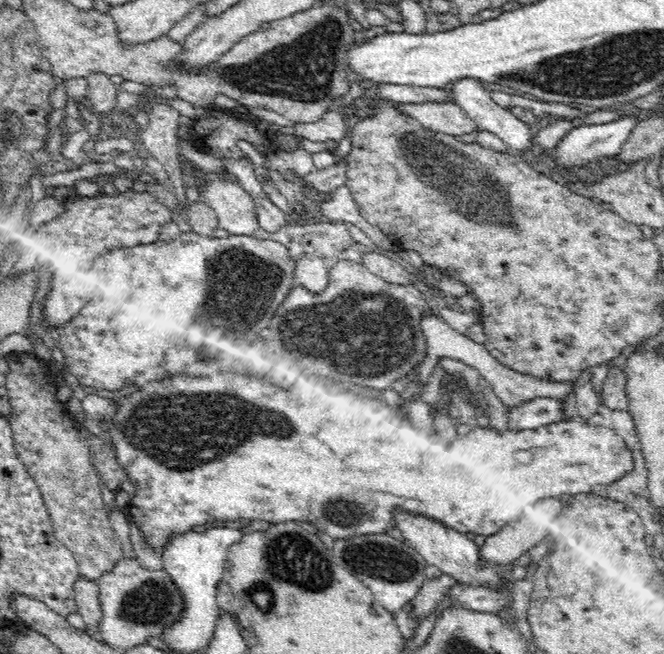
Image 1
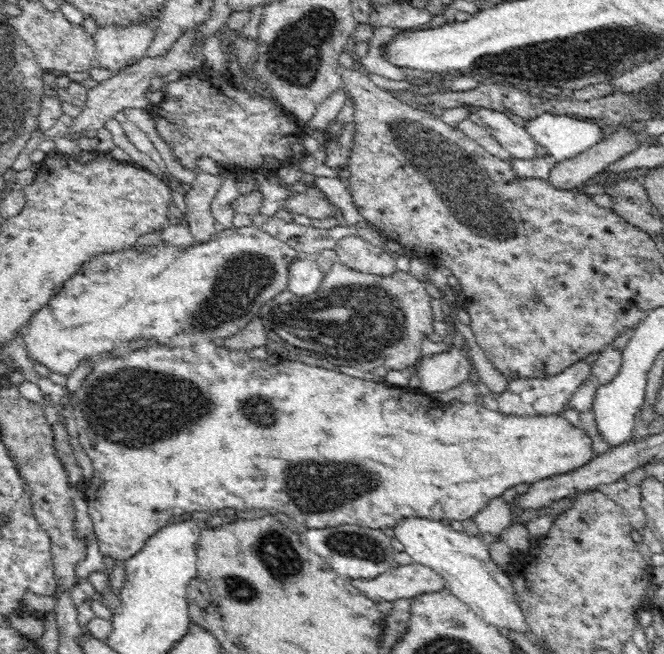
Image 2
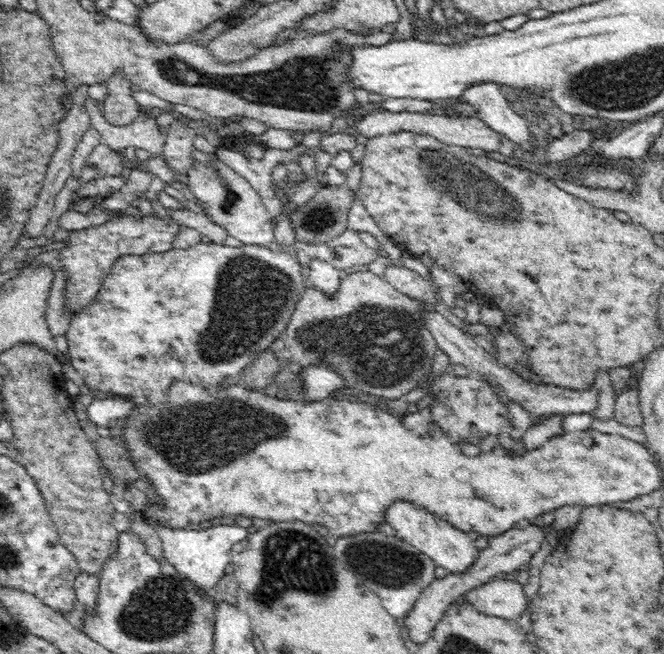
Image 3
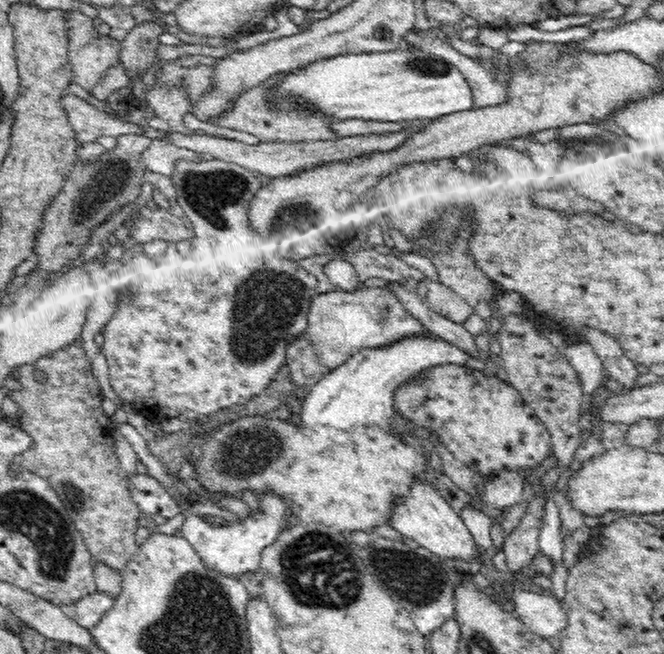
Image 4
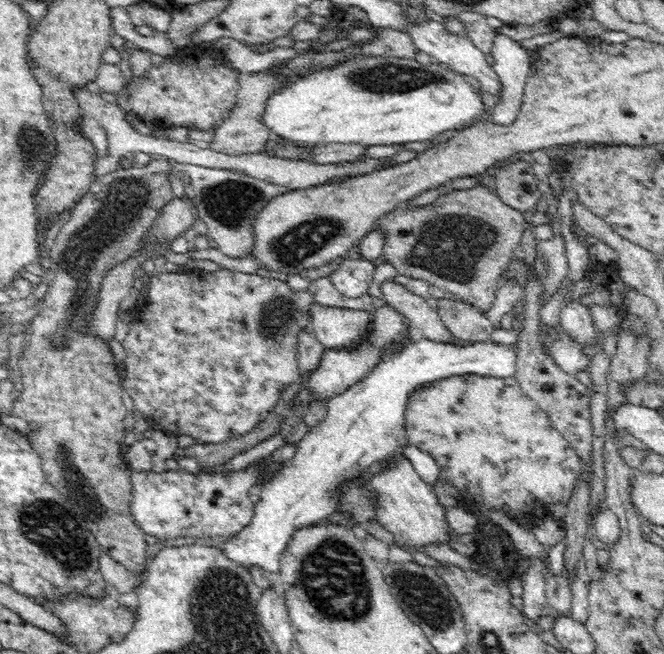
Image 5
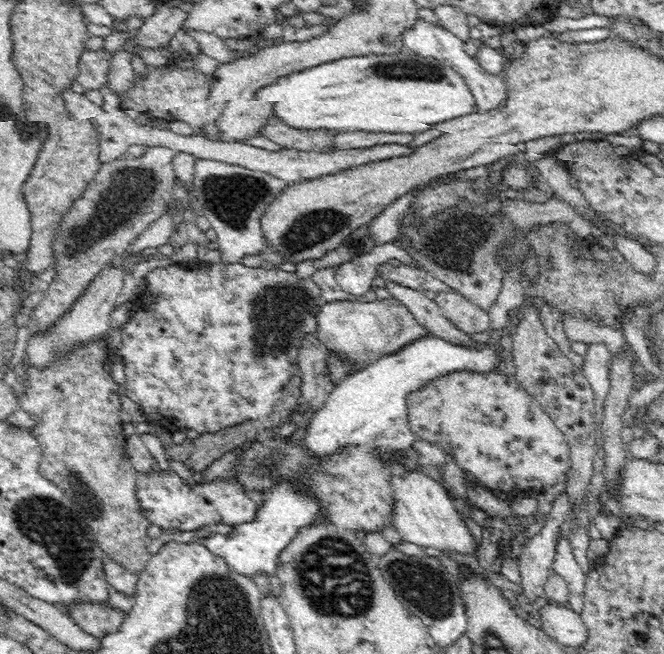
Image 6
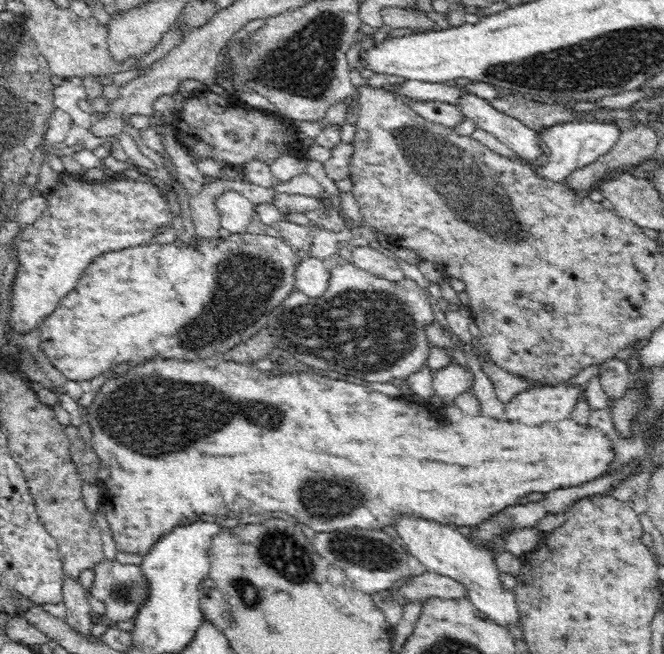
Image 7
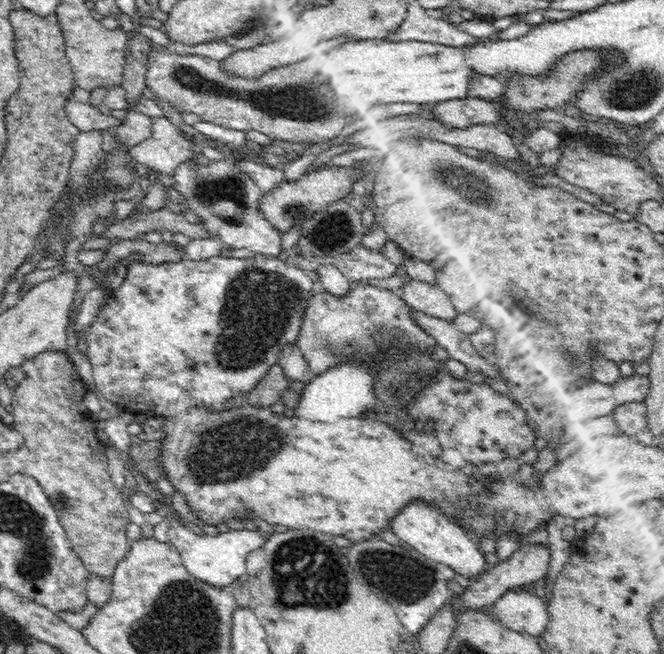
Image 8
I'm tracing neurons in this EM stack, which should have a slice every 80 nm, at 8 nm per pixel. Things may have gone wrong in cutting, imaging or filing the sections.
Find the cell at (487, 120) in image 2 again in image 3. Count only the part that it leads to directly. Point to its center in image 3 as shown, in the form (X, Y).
(488, 99)

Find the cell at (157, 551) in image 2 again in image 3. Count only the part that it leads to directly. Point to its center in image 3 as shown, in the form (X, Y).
(203, 556)

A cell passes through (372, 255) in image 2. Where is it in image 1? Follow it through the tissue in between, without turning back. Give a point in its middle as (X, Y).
(380, 266)

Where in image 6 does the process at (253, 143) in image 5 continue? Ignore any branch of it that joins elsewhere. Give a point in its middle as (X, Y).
(393, 8)

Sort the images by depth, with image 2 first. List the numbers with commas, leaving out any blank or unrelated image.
2, 7, 1, 3, 8, 4, 6, 5

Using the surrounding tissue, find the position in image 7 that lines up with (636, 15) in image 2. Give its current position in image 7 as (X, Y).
(636, 15)

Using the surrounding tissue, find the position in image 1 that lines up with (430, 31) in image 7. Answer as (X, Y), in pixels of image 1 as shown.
(423, 27)

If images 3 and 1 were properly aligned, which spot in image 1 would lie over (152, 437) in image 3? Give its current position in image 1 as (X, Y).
(159, 441)

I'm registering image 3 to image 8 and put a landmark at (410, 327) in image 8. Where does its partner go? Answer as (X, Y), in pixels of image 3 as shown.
(406, 322)

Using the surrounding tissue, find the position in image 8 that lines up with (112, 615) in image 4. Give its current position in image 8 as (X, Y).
(111, 621)

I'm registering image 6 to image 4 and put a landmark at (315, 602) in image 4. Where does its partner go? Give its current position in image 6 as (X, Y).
(320, 604)

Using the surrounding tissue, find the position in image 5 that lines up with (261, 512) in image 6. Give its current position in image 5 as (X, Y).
(251, 511)

